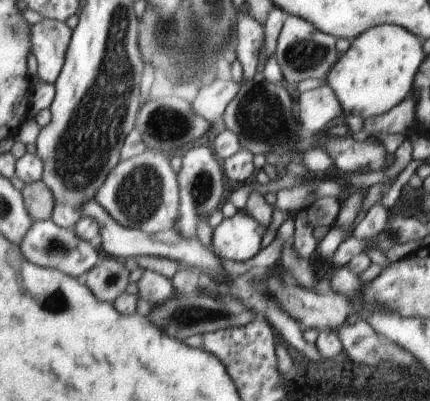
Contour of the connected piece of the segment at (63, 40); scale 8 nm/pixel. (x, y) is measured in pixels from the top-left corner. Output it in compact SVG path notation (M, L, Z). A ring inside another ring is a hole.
M46 18L46 21L32 26L33 53L38 60L41 81L57 83L74 37L75 29L62 21Z

